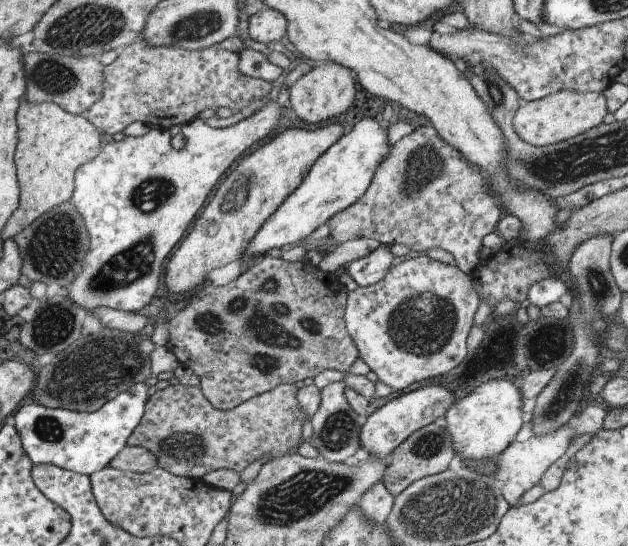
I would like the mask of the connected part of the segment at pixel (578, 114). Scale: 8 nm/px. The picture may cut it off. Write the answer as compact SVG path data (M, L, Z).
M560 90L546 98L521 104L514 115L513 128L524 142L543 147L570 140L600 126L606 114L608 107L602 91L584 94L574 90Z

